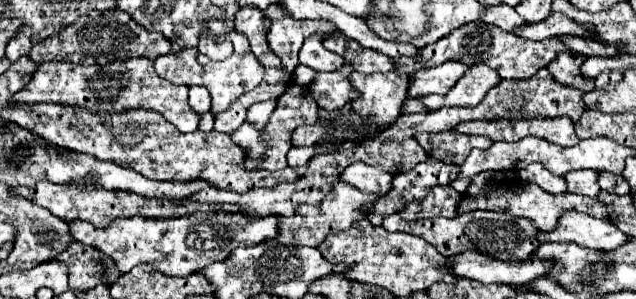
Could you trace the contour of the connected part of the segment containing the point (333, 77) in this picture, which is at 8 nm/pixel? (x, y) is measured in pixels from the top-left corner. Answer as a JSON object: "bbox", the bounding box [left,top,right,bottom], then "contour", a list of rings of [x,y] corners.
{"bbox":[310,63,356,111],"contour":[[[344,63],[340,69],[332,73],[316,75],[316,79],[310,85],[310,91],[322,109],[326,111],[340,109],[356,97],[356,91],[350,87],[350,73],[352,69]]]}

